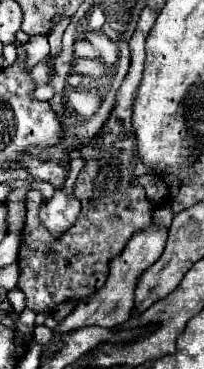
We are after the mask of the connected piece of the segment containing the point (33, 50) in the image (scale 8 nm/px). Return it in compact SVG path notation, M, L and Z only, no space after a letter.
M46 36L30 38L30 42L24 44L22 48L26 50L26 66L34 68L40 60L44 60L48 56L48 38Z

